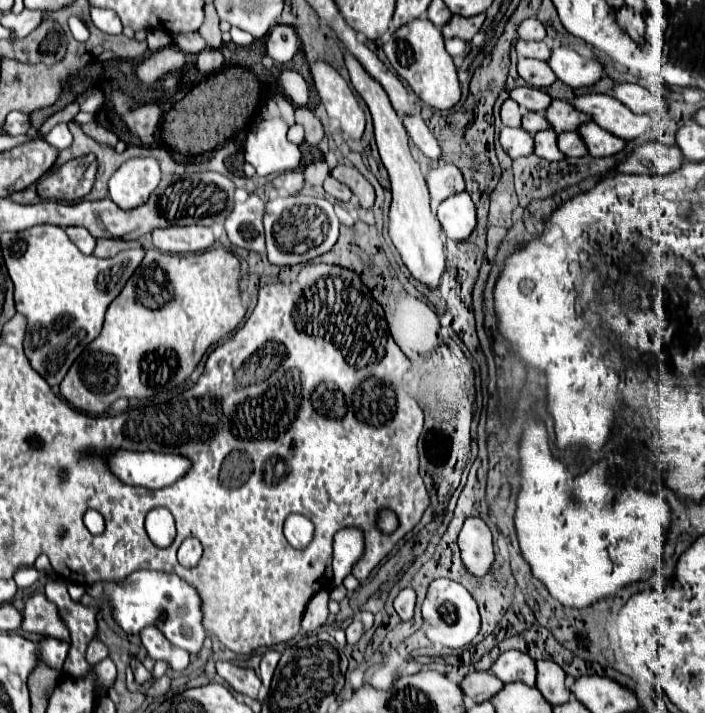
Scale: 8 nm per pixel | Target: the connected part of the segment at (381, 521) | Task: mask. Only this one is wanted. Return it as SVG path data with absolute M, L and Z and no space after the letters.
M381 509L377 513L377 529L385 535L391 535L399 527L399 519L391 509Z

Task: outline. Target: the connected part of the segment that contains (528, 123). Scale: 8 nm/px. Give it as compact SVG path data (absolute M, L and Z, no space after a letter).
M525 113L523 119L521 119L521 127L523 127L527 133L535 135L535 133L541 131L541 129L549 129L549 123L547 123L547 119L545 119L543 113Z

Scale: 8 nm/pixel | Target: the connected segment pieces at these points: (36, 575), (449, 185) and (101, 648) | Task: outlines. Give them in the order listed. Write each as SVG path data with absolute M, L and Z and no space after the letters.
M19 567L19 569L13 573L13 579L15 579L17 587L29 587L29 585L33 585L37 579L41 579L41 577L49 577L49 575L43 573L43 571L37 571L35 567Z
M441 165L427 175L427 187L431 193L431 205L439 205L443 199L465 189L463 175L453 165Z
M93 639L93 641L89 643L89 647L87 647L87 663L89 663L89 665L95 665L95 663L107 659L107 657L109 657L107 645L101 643L99 639Z

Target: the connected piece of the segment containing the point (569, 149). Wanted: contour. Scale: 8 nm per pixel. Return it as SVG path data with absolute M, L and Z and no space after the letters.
M575 131L561 133L557 137L557 147L565 157L583 157L583 155L587 155L587 147L585 147L583 139Z

